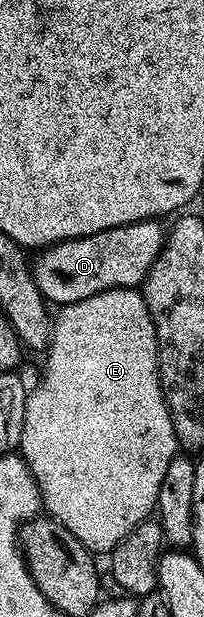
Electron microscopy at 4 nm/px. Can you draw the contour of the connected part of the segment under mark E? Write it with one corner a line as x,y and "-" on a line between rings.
117,287
108,289
104,293
96,293
84,301
65,304
57,312
52,323
50,346
45,352
46,368
42,371
42,380
38,388
31,390
26,396
26,412
24,413
24,429
20,454
28,465
32,477
42,494
42,505
45,514
59,523
68,533
76,537
77,541
95,556
113,551
130,532
142,522
151,518
152,512
158,505
160,485
164,481
164,473
168,473
168,465
176,458
180,451
180,444
166,398
162,392
162,378
158,375
158,338
152,317
148,313
148,305
142,300
141,290
132,287

